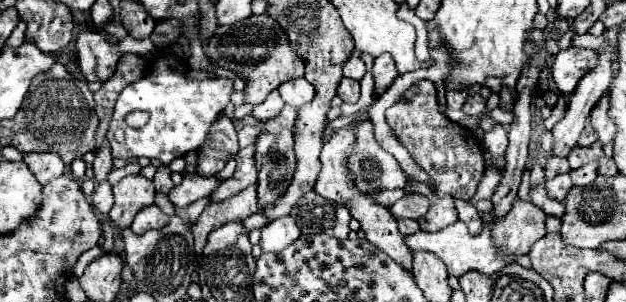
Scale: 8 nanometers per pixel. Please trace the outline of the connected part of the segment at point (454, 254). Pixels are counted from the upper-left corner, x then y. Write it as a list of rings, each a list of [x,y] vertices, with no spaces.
[[[457,220],[455,224],[451,224],[451,226],[447,226],[439,232],[417,232],[413,236],[407,236],[405,244],[411,250],[425,250],[425,252],[437,254],[445,262],[447,272],[451,276],[457,276],[457,278],[463,276],[469,270],[477,270],[477,272],[483,272],[483,274],[493,274],[493,272],[501,270],[503,266],[507,266],[507,256],[501,254],[501,250],[497,248],[491,230],[485,226],[481,234],[473,236],[473,234],[469,234],[467,224],[461,222],[461,220]]]

